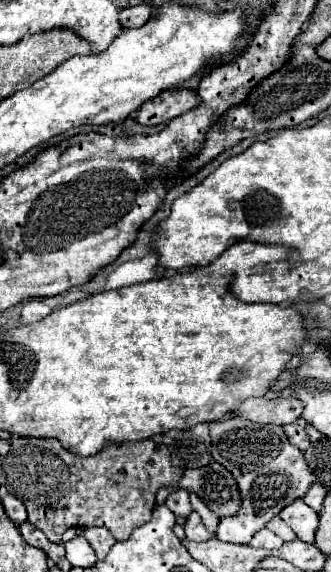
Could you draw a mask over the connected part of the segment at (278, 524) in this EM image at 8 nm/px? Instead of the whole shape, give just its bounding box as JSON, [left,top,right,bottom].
[268,517,296,541]

